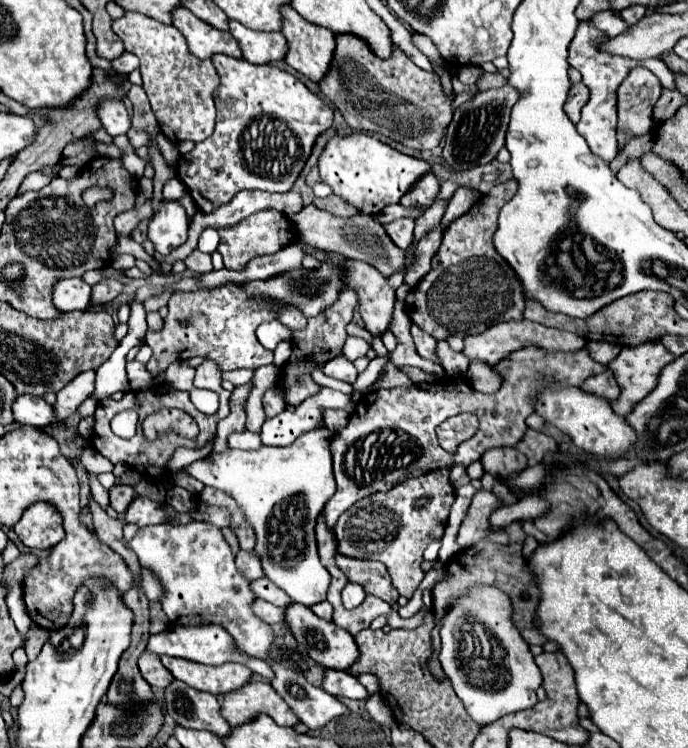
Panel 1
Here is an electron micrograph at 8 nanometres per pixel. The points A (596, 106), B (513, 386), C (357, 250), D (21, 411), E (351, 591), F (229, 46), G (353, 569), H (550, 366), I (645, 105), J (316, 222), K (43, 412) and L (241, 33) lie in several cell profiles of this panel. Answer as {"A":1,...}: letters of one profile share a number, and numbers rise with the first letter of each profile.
{"A":1,"B":2,"C":3,"D":4,"E":5,"F":6,"G":7,"H":2,"I":8,"J":3,"K":4,"L":9}

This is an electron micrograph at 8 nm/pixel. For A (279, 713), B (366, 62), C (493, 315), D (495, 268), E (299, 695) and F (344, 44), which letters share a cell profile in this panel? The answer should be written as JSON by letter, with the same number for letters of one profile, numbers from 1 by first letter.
{"A":1,"B":2,"C":3,"D":3,"E":4,"F":2}

